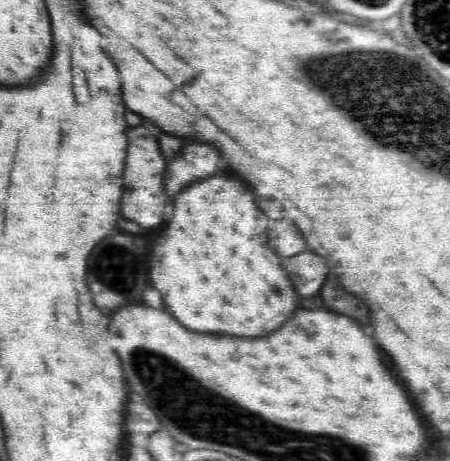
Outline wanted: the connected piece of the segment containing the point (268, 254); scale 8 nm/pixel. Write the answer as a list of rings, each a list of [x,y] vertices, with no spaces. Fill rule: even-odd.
[[[213,176],[213,178],[209,178],[209,180],[203,180],[203,182],[197,182],[197,184],[189,186],[185,192],[181,192],[181,194],[177,196],[177,200],[175,200],[173,204],[175,204],[175,210],[173,210],[175,214],[173,214],[173,218],[169,220],[165,232],[153,242],[153,246],[151,246],[151,256],[149,256],[151,282],[153,282],[153,286],[155,286],[159,292],[163,292],[165,306],[171,308],[171,314],[173,314],[185,328],[189,328],[189,330],[207,332],[207,334],[215,334],[215,332],[217,332],[217,334],[239,336],[239,338],[263,338],[263,336],[271,334],[273,330],[277,330],[279,326],[283,326],[283,324],[293,316],[293,312],[297,310],[297,294],[295,294],[295,290],[293,290],[293,284],[291,284],[291,280],[289,280],[287,270],[281,268],[281,258],[271,250],[271,246],[267,248],[267,234],[265,234],[265,230],[267,230],[269,218],[255,206],[251,192],[249,192],[239,180],[231,180],[231,178],[227,178],[227,176]],[[175,244],[201,244],[201,246],[195,246],[195,248],[187,250],[187,248],[183,248],[183,246],[181,246],[181,248],[175,246]]]

